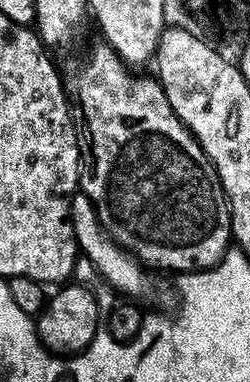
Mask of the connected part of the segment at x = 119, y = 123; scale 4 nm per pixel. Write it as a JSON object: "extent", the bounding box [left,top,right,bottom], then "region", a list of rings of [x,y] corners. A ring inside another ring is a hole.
{"extent":[65,42,232,274],"region":[[[98,42],[79,68],[65,73],[70,118],[78,133],[78,187],[94,204],[107,236],[137,256],[143,265],[167,268],[173,274],[215,268],[232,240],[230,207],[220,178],[200,142],[176,118],[162,85],[153,75],[137,76],[134,72],[109,44]]]}

